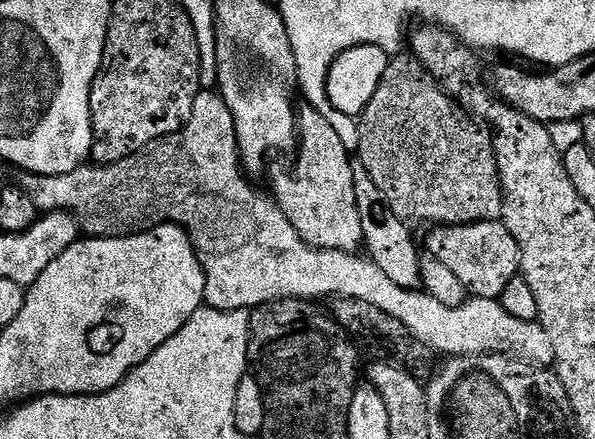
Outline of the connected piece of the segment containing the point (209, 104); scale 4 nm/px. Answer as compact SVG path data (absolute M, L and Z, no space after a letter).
M203 91L199 93L196 103L194 104L194 110L192 111L192 119L188 119L188 123L183 129L176 131L172 135L161 137L152 143L148 143L140 151L136 151L132 155L128 155L116 163L112 163L111 165L87 163L81 165L76 171L68 171L64 175L52 175L51 177L45 177L39 173L28 173L25 171L19 172L17 176L17 184L21 185L22 190L30 196L32 203L36 203L36 207L39 211L43 214L72 214L75 221L78 223L79 230L81 230L87 238L124 237L132 233L146 233L150 229L155 229L161 225L180 226L188 235L188 239L196 251L196 259L200 263L200 267L206 276L205 304L209 306L209 308L219 309L220 311L236 311L237 309L249 309L253 311L257 309L259 305L267 305L273 301L289 301L291 299L315 299L314 297L330 297L329 299L351 297L352 299L364 299L364 303L373 303L374 306L380 307L380 311L388 311L388 315L392 315L392 319L398 319L412 335L416 335L416 339L420 339L420 343L424 343L430 349L433 349L435 354L449 355L450 357L475 357L481 353L503 353L506 357L516 357L519 361L529 361L531 365L539 367L550 367L554 364L552 339L548 339L548 331L544 331L544 327L538 324L537 321L515 319L512 315L508 315L508 311L504 311L504 307L498 300L493 301L492 299L471 296L460 307L444 307L444 303L432 299L424 291L396 287L396 283L392 283L392 279L388 279L388 275L384 275L384 271L380 271L380 267L376 267L376 263L372 263L370 258L365 255L345 253L344 251L332 251L331 249L314 249L312 246L308 245L304 239L300 239L296 227L292 227L292 223L288 223L284 211L280 211L280 207L273 196L266 194L265 197L265 195L250 182L253 180L244 172L242 168L242 159L238 156L238 140L236 139L234 116L232 115L232 111L228 111L228 103L224 103L222 94L217 91Z

